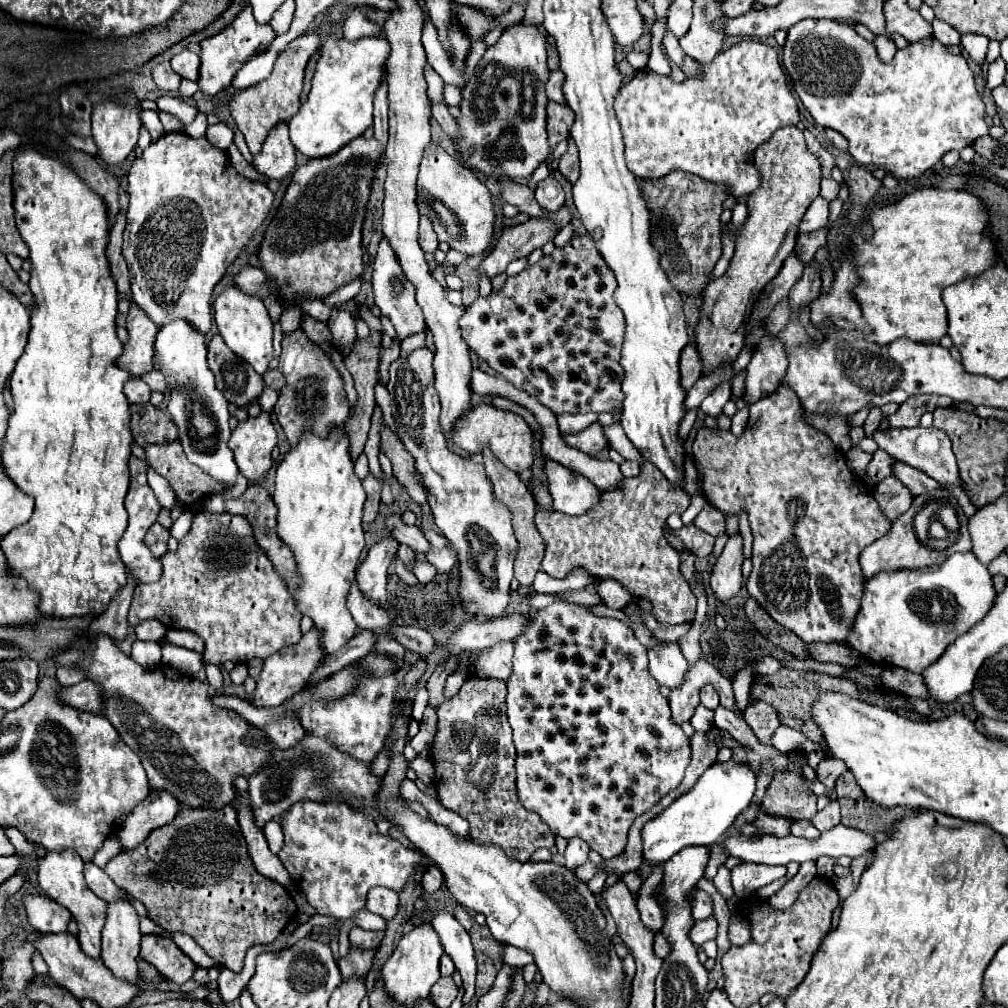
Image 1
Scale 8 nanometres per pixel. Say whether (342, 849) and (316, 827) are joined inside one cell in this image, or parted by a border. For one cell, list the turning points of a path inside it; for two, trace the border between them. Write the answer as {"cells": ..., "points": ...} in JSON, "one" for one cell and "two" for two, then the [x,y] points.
{"cells":"one","points":[[315,831]]}

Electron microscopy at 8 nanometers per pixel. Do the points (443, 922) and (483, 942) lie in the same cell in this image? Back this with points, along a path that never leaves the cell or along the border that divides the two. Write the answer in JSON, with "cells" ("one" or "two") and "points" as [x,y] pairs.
{"cells":"two","points":[[455,916],[456,920],[464,926],[466,932],[470,935],[474,947],[477,962],[475,996]]}

